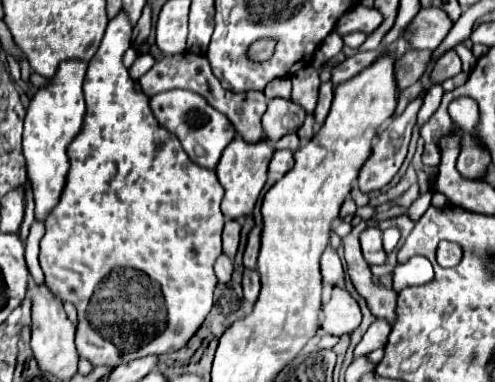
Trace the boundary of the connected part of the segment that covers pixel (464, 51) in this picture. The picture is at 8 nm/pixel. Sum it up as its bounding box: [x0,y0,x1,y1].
[454,44,477,74]

